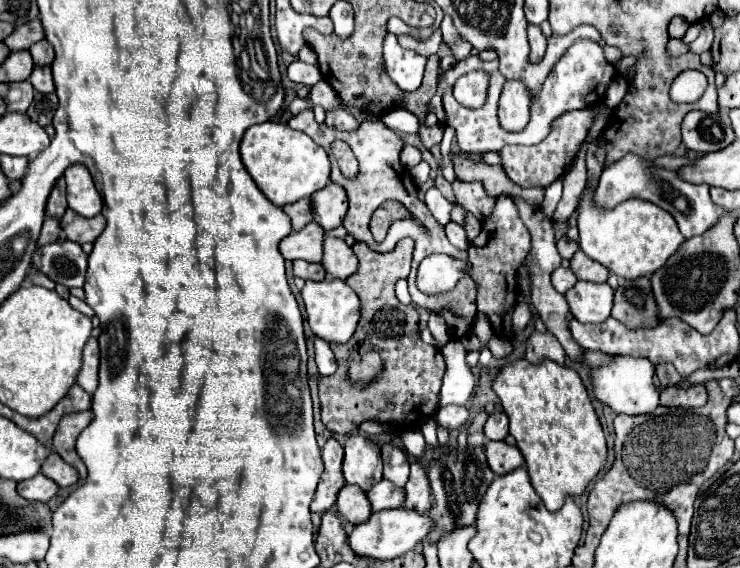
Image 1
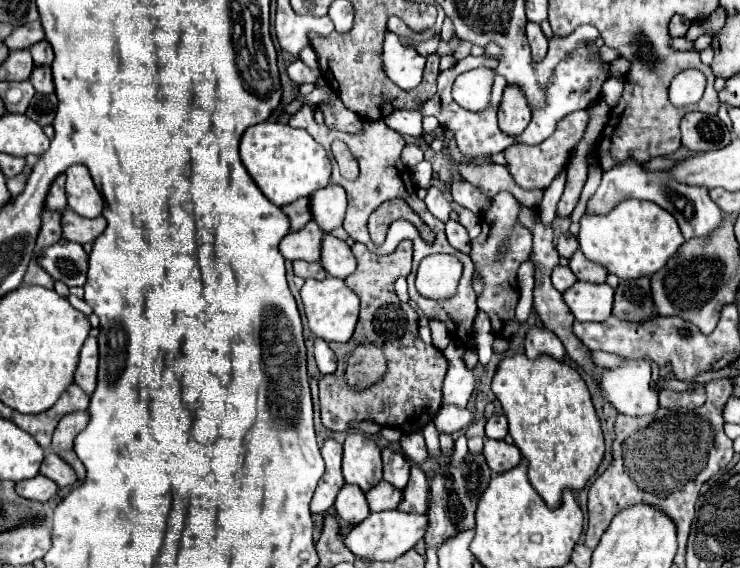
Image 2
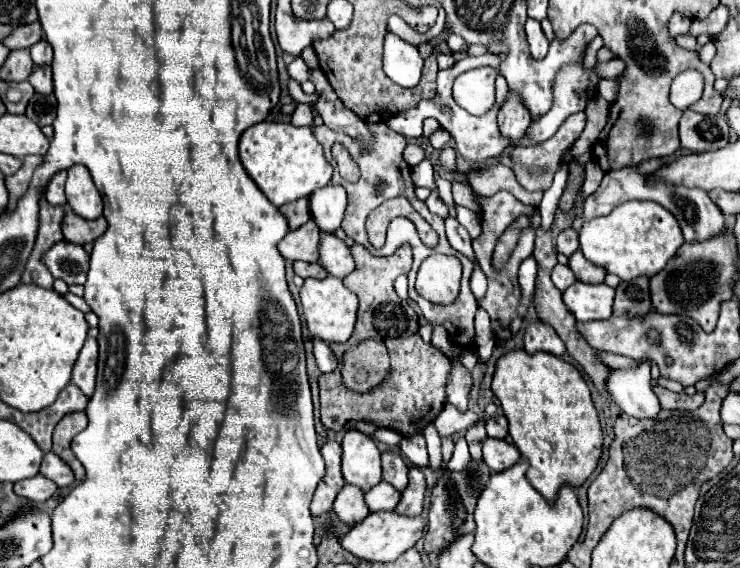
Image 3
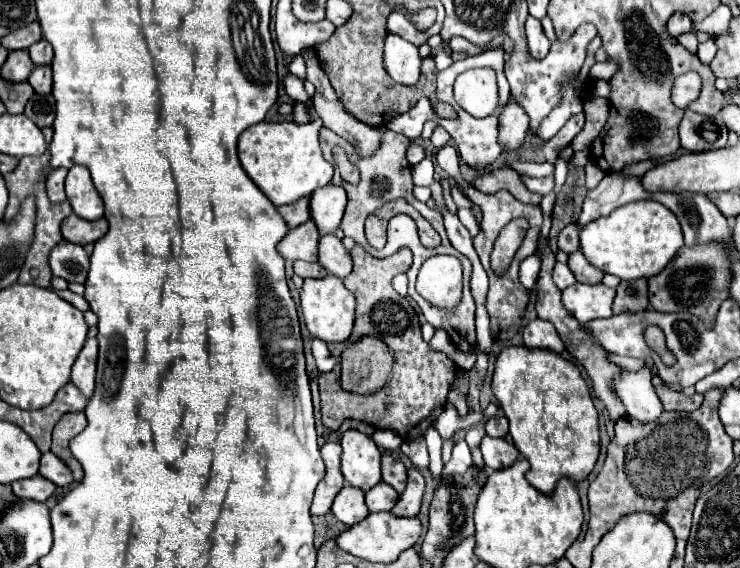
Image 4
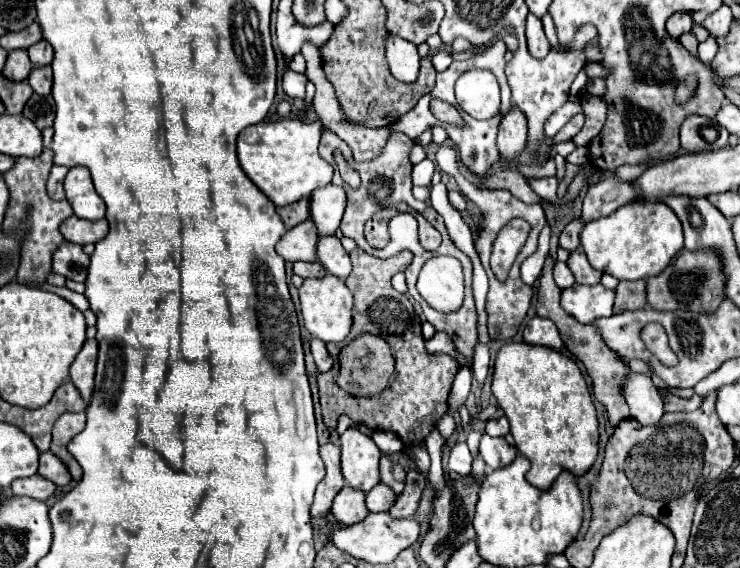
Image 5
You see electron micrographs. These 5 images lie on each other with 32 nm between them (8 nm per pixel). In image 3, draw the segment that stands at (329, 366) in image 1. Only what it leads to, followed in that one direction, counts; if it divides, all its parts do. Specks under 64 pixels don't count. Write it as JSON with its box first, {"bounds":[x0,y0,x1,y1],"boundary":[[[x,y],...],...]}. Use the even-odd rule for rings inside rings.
{"bounds":[314,340,338,372],"boundary":[[[314,340],[314,356],[320,372],[332,372],[338,366],[336,356],[332,354],[332,350],[324,340]]]}

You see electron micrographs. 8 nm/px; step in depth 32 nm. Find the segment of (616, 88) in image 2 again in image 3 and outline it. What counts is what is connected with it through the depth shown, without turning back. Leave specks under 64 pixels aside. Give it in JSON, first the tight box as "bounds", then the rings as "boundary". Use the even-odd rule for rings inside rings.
{"bounds":[596,80,616,100],"boundary":[[[600,80],[598,88],[596,88],[596,96],[602,96],[604,100],[612,100],[612,96],[616,96],[616,80]]]}

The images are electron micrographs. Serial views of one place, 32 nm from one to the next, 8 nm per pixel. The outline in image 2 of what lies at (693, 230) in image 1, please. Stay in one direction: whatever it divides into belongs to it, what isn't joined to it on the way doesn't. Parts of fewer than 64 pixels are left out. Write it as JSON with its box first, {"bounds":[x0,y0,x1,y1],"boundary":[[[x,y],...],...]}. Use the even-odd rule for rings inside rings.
{"bounds":[586,160,724,240],"boundary":[[[630,160],[620,164],[620,166],[616,166],[616,168],[610,168],[608,172],[604,172],[602,184],[598,186],[596,194],[588,200],[586,208],[588,208],[588,214],[608,214],[620,202],[630,200],[630,198],[650,200],[650,202],[662,206],[664,210],[668,210],[678,220],[678,226],[680,226],[680,230],[682,230],[686,240],[690,240],[690,238],[706,238],[708,234],[718,230],[722,220],[724,220],[720,208],[710,200],[706,188],[678,184],[672,178],[668,178],[666,172],[662,172],[662,170],[646,172],[646,170],[642,170],[640,164],[630,162]]]}

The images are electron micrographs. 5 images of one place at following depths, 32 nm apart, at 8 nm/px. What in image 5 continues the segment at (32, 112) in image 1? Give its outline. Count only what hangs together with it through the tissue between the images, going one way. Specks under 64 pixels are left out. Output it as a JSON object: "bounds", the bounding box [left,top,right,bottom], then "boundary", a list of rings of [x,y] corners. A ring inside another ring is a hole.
{"bounds":[22,94,54,130],"boundary":[[[32,94],[32,98],[26,102],[22,114],[28,120],[32,120],[38,130],[52,126],[52,122],[54,122],[54,100],[52,100],[52,96]]]}

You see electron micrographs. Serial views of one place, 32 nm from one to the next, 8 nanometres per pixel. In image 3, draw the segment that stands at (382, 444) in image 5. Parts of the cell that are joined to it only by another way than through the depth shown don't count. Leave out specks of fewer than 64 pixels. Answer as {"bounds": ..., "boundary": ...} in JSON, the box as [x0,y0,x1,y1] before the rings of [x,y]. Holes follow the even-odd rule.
{"bounds":[374,428,402,448],"boundary":[[[386,428],[386,430],[376,430],[374,440],[378,440],[378,442],[386,444],[388,448],[394,448],[394,446],[398,446],[398,444],[400,444],[402,436],[400,436],[398,432],[394,432],[394,430],[388,430],[388,428]]]}

